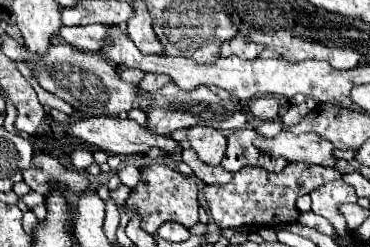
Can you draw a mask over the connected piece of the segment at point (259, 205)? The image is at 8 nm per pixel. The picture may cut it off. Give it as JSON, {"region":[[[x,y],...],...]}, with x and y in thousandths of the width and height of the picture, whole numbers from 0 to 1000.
{"region":[[[778,660],[757,700],[730,700],[714,676],[654,676],[632,700],[632,725],[611,749],[557,749],[551,798],[573,887],[600,927],[643,911],[773,911],[800,903],[800,806],[843,773],[849,757],[914,725],[919,700],[903,676],[838,668],[838,660]]]}

